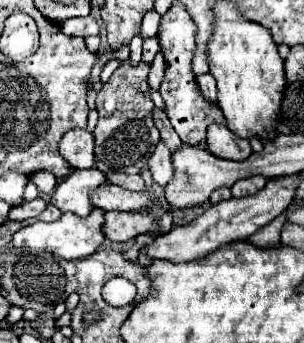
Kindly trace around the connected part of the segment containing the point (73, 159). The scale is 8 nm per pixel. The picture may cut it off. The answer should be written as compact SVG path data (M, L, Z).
M86 129L68 131L62 137L58 151L74 169L90 169L94 165L94 137Z

